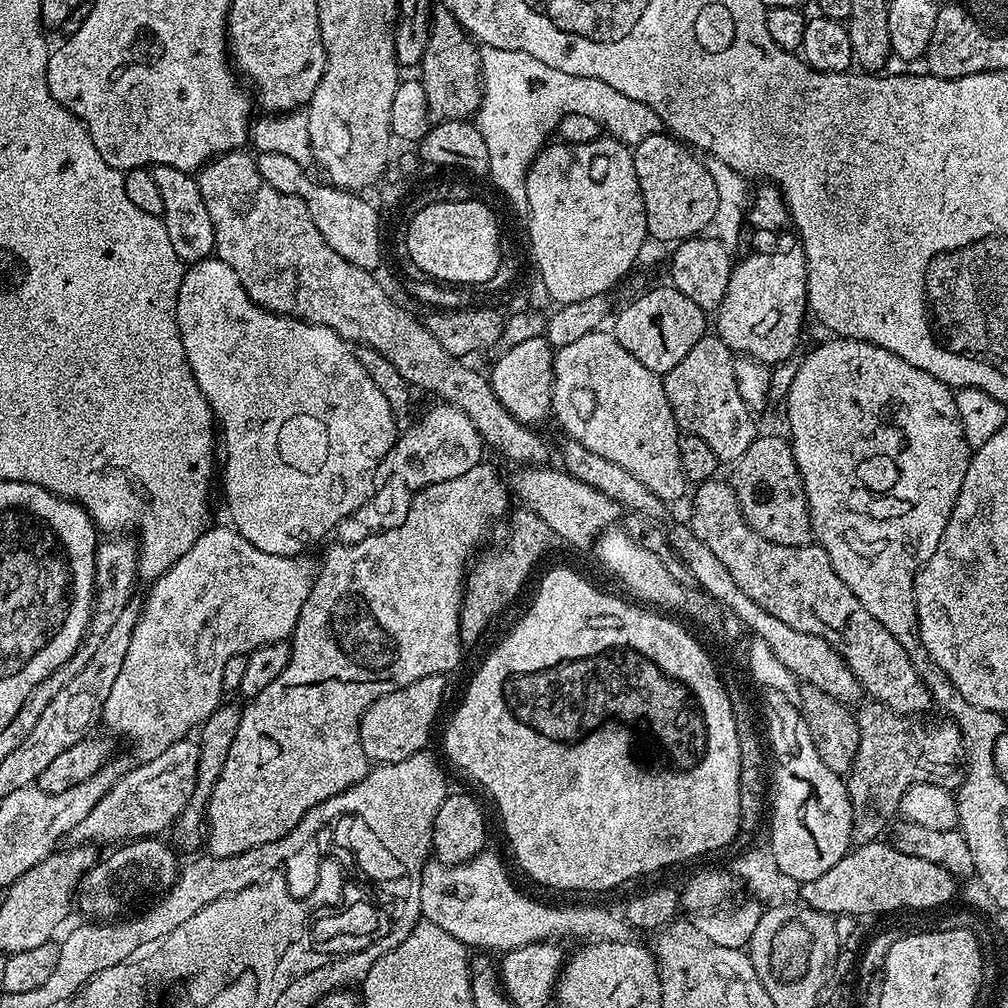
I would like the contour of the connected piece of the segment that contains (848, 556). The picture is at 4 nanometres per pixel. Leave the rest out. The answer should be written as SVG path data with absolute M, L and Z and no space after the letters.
M828 338L825 344L820 344L801 364L795 365L796 373L788 387L786 403L788 403L788 432L792 453L796 458L796 465L800 471L800 476L804 479L804 493L808 499L808 513L812 522L812 533L814 540L819 547L826 550L826 554L830 558L830 566L834 566L834 574L838 574L838 578L842 578L842 582L846 582L846 586L850 586L850 590L854 594L854 598L858 598L858 602L862 602L862 606L866 606L866 610L870 610L870 614L874 614L874 618L878 618L878 622L882 622L882 626L886 626L886 630L890 630L890 634L894 634L894 638L898 638L898 642L902 646L902 650L911 653L918 646L918 625L916 623L916 576L920 573L925 562L934 554L934 550L938 550L938 542L942 538L942 530L946 530L946 522L950 518L950 514L956 505L958 498L958 490L962 490L962 478L966 478L966 470L970 459L970 449L968 440L964 437L964 427L960 421L958 406L956 405L956 392L949 388L938 378L934 378L934 374L926 374L926 370L918 370L918 366L910 366L910 362L906 362L902 358L898 358L898 354L890 354L890 350L882 350L882 346L871 344L865 340L845 340L843 338Z

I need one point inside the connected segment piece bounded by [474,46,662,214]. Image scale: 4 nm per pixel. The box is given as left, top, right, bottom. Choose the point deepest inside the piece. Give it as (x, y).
(522, 101)

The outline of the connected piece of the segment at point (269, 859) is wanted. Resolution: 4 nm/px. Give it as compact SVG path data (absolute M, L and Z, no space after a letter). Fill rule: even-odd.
M339 792L326 802L310 809L289 836L263 844L255 852L244 852L240 856L217 857L204 854L201 855L201 860L192 860L185 868L183 865L176 879L172 881L172 887L163 893L168 900L172 900L172 904L176 904L176 908L168 908L168 900L160 896L155 901L156 905L149 912L142 913L137 920L124 918L119 922L88 922L92 924L84 924L81 928L74 929L64 941L59 941L60 953L54 973L56 976L68 976L68 972L72 972L72 976L76 976L76 985L81 987L85 979L94 978L98 970L117 964L136 945L146 944L148 940L155 940L156 936L168 932L170 928L175 927L176 923L180 923L180 919L191 916L197 908L208 903L208 900L212 900L212 896L220 896L220 892L232 892L232 888L237 888L240 892L244 890L244 884L248 884L248 880L256 880L256 876L264 876L268 868L272 868L272 865L279 863L284 856L300 848L308 836L315 832L320 824L328 820L328 817L339 813L349 804L349 793ZM68 960L72 960L72 964L68 964Z

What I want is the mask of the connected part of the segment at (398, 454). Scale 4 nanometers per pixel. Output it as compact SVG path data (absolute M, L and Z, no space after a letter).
M436 404L422 420L397 437L374 472L370 498L351 517L340 520L336 525L334 536L337 541L353 544L374 532L397 529L409 516L410 492L417 492L428 484L461 477L483 461L482 450L485 451L486 445L469 416L453 404Z

